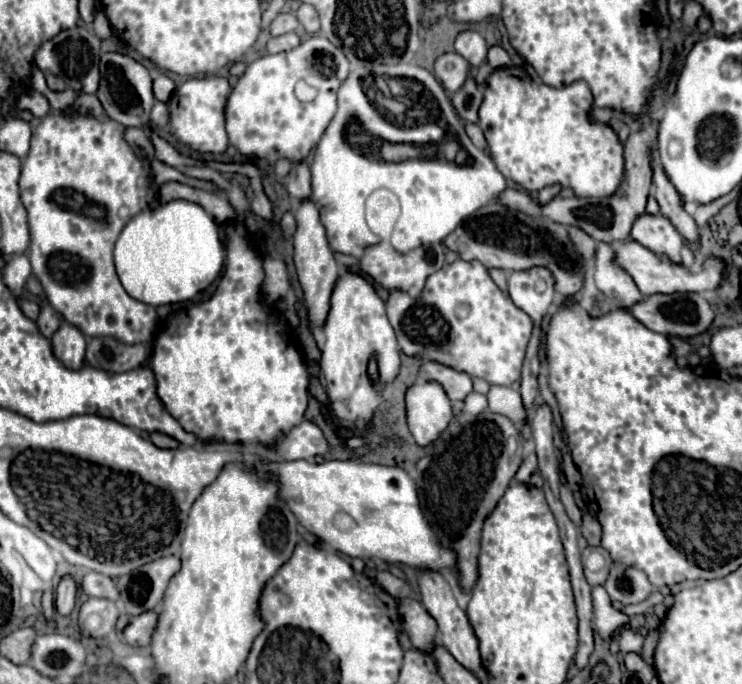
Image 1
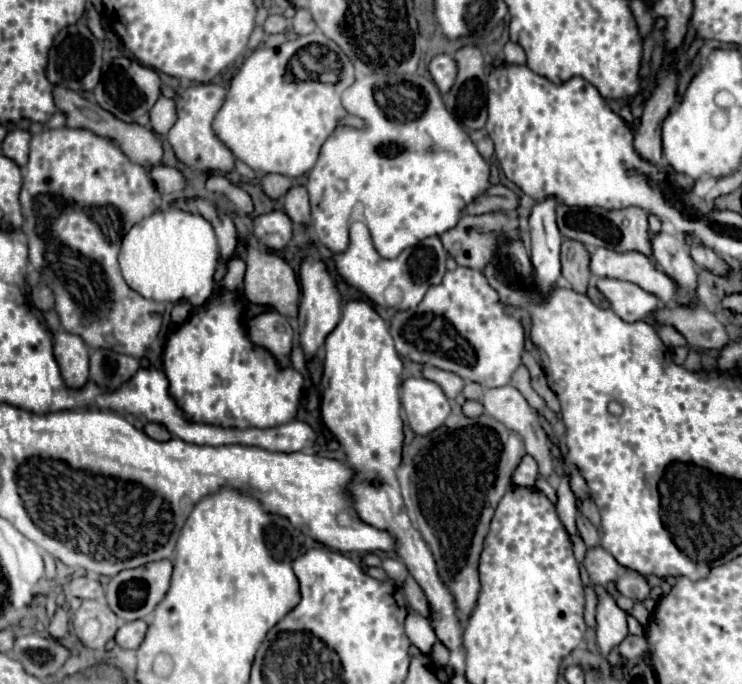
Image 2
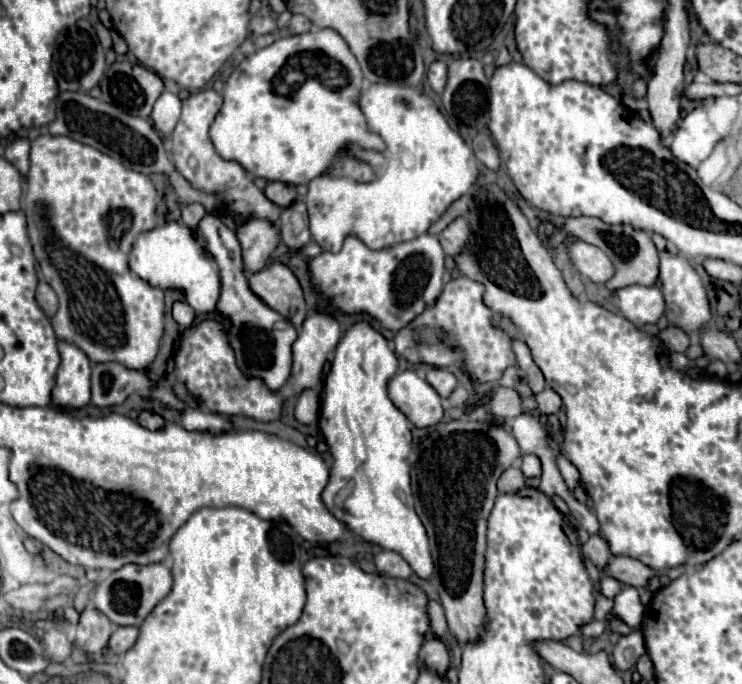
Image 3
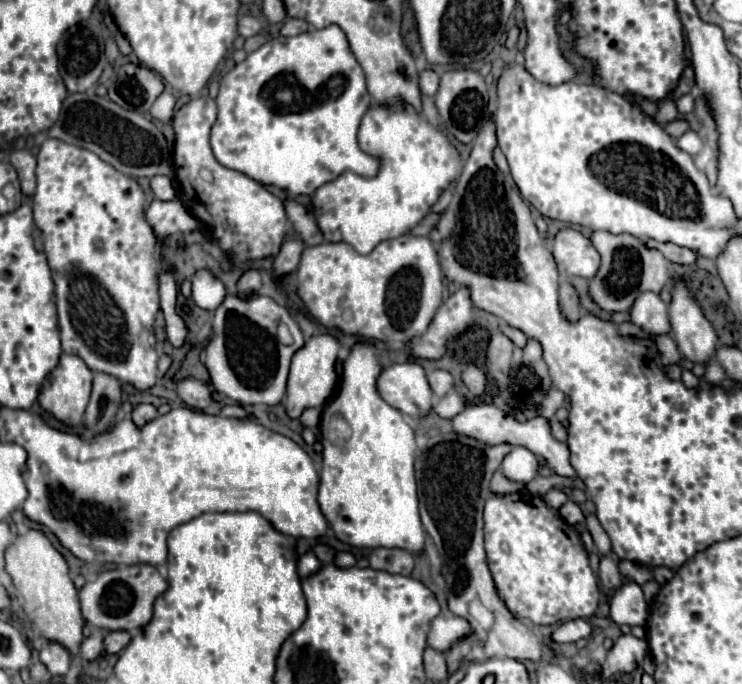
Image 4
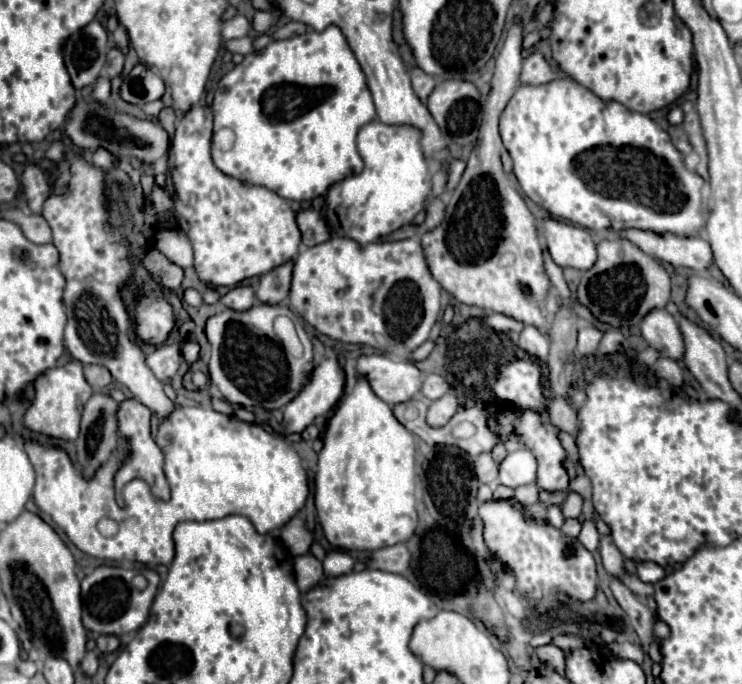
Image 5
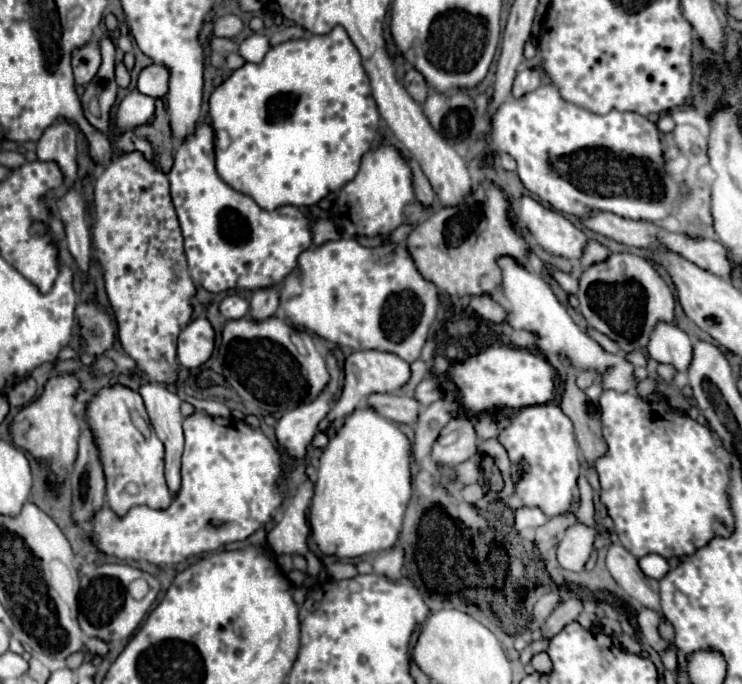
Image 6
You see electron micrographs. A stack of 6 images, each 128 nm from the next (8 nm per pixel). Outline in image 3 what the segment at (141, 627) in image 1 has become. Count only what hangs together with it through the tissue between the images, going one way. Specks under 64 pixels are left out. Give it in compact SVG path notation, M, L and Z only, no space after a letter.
M118 626L108 642L108 648L112 648L112 652L116 654L124 654L128 652L128 648L132 648L132 644L136 644L136 636L138 636L136 626Z

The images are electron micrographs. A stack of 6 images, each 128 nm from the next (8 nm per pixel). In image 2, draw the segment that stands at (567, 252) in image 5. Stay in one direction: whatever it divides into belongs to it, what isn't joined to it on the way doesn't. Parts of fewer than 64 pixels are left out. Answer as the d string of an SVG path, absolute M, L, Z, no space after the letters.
M596 248L594 252L592 252L592 260L590 260L590 270L592 270L592 274L594 276L598 276L598 278L618 278L618 280L628 280L628 282L634 282L634 284L638 284L642 290L646 290L646 292L652 292L658 300L660 300L660 304L670 304L670 298L674 298L676 296L676 292L678 292L678 284L666 274L666 272L662 272L656 264L654 264L654 260L650 258L650 256L644 256L644 254L640 254L640 252L612 252L612 250L608 250L608 248Z

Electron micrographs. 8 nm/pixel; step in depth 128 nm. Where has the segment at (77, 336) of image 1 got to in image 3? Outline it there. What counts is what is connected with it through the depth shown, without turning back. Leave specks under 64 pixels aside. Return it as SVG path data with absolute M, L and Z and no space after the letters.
M58 340L58 352L60 352L60 368L56 374L56 386L52 390L52 402L58 406L70 406L70 408L82 408L90 402L90 360L76 348L74 344L68 344L66 340Z

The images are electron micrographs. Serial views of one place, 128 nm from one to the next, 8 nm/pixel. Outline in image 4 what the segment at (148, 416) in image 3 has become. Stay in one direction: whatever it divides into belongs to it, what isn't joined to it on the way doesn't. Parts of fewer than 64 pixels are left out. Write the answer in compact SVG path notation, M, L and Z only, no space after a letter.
M138 404L138 406L134 408L134 412L132 412L132 420L134 420L136 426L148 424L148 422L154 420L156 416L158 416L158 412L156 412L156 408L154 408L152 404Z

